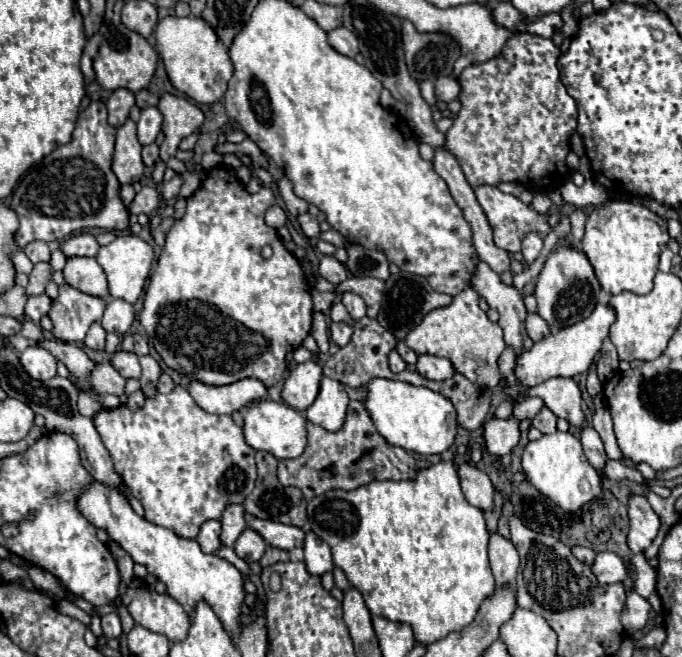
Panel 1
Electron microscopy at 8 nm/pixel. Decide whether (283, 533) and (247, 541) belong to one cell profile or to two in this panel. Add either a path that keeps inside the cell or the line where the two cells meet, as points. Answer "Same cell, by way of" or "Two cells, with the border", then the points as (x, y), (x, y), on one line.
Two cells, with the border (247, 527), (250, 527), (253, 531), (258, 532), (258, 534), (262, 536), (262, 538), (265, 540), (265, 543), (268, 546)

